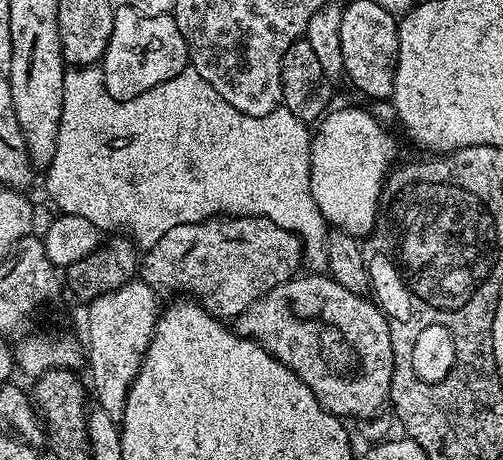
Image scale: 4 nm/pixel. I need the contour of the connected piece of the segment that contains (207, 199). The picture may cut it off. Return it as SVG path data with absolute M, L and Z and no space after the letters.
M99 65L82 66L72 68L64 76L64 103L62 104L62 120L60 121L60 131L58 132L58 144L56 145L56 155L54 160L46 168L48 174L48 194L56 201L56 206L60 214L70 216L82 216L94 224L101 232L123 232L127 237L136 243L141 251L148 250L170 228L178 228L178 224L194 226L207 221L208 218L217 216L254 216L255 218L265 218L278 228L286 228L291 234L297 234L302 243L302 258L305 263L312 265L311 269L316 272L323 271L328 265L327 248L325 239L327 237L327 227L318 208L314 204L314 196L310 192L310 152L312 151L312 139L310 130L305 123L299 122L289 110L277 108L266 116L250 116L238 112L218 92L214 92L212 85L198 72L191 68L186 68L178 76L158 84L153 90L148 90L138 98L131 98L125 102L119 102L106 92L104 87L104 71Z

